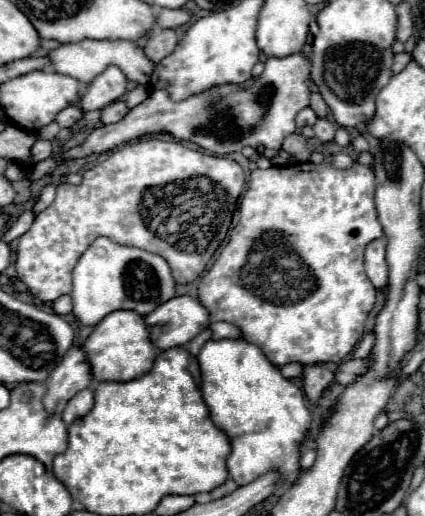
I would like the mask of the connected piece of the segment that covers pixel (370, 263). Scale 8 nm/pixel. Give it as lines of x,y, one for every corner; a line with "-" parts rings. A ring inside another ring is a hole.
375,239
365,249
365,273
375,289
383,289
389,281
389,265
385,259
387,253
387,239

